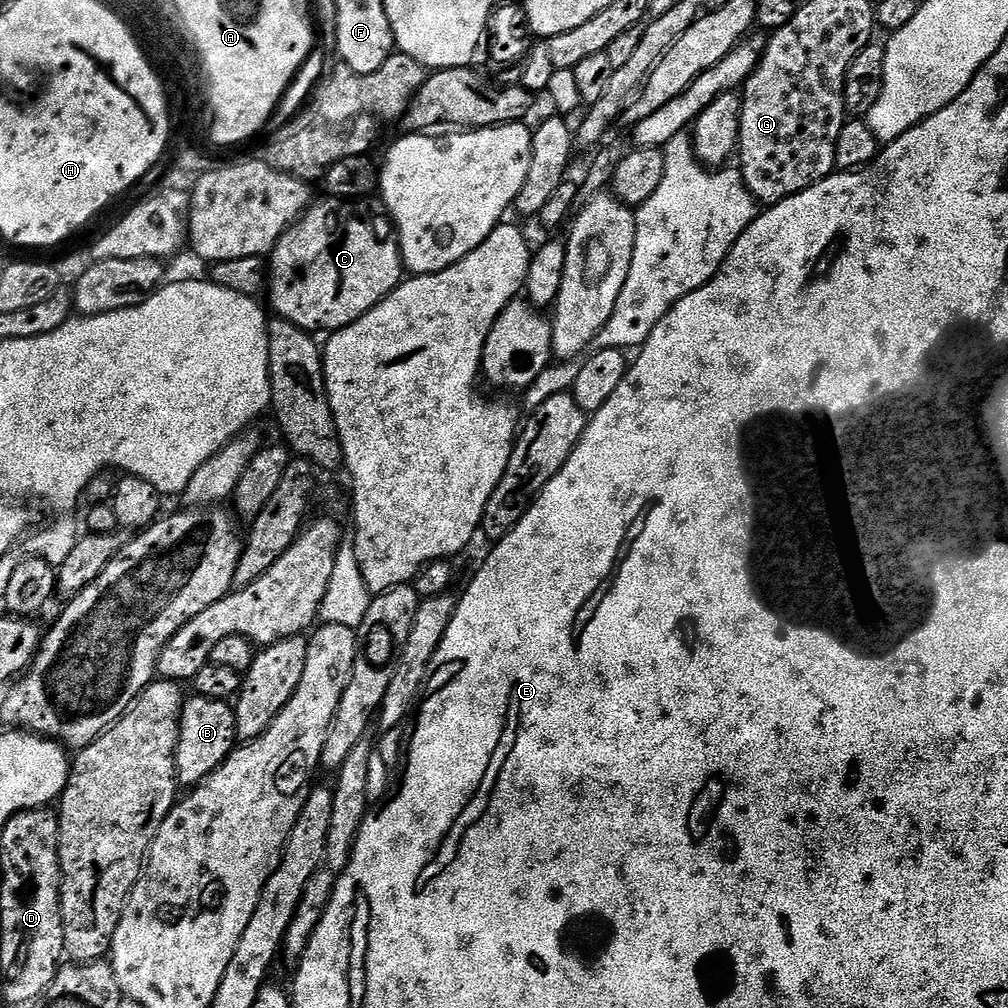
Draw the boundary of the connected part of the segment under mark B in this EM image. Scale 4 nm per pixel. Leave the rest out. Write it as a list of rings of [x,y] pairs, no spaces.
[[[193,695],[185,703],[184,716],[180,720],[180,741],[176,747],[176,770],[181,781],[184,780],[188,786],[195,786],[205,780],[215,768],[224,765],[224,759],[228,757],[232,749],[237,747],[238,737],[236,735],[236,710],[229,701],[215,700],[205,696]]]

